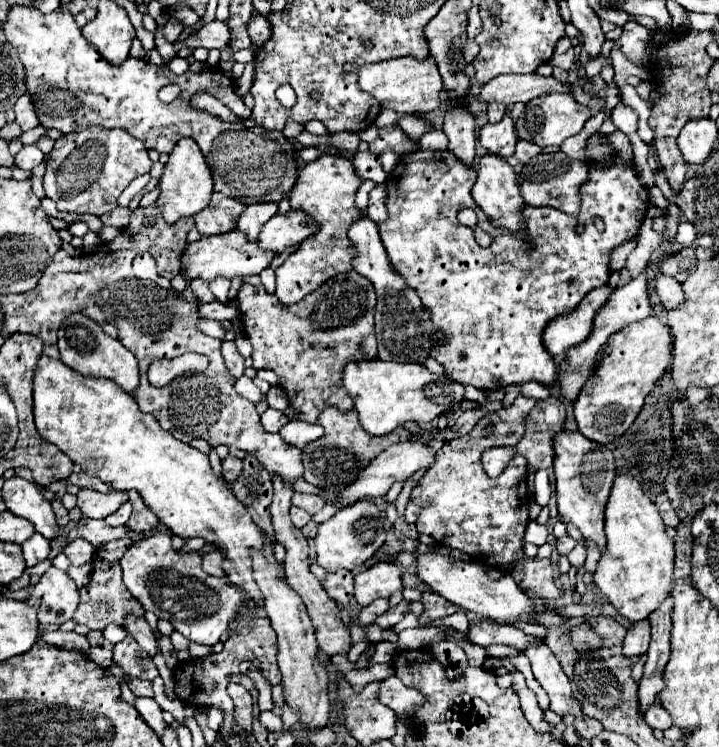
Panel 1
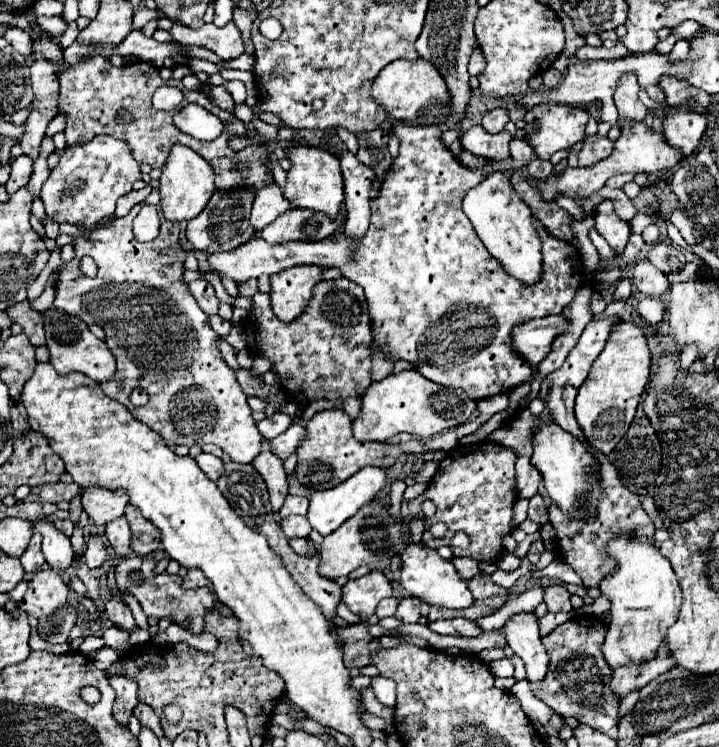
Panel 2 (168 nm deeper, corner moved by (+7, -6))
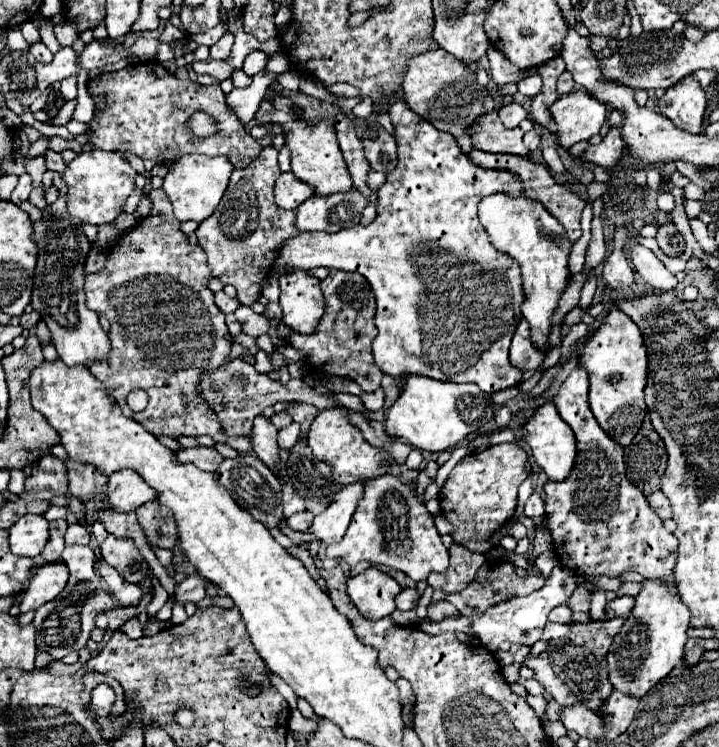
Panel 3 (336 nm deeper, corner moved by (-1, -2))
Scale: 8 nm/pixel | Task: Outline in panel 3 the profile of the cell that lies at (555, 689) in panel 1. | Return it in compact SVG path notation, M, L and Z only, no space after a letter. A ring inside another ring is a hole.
M557 565L539 591L535 591L527 597L513 597L511 601L497 603L497 605L489 607L483 615L473 617L471 619L471 631L483 643L483 647L487 647L489 651L497 651L503 641L533 645L543 633L549 611L553 607L565 603L573 595L573 591L577 589L577 585L579 585L579 577L571 569L567 569L563 565Z

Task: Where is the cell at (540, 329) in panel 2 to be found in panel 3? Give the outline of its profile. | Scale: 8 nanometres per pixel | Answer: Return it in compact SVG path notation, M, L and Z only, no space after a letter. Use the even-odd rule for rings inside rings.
M521 319L511 341L511 363L523 371L535 371L543 363L543 359L545 353L537 349L529 339L529 323Z

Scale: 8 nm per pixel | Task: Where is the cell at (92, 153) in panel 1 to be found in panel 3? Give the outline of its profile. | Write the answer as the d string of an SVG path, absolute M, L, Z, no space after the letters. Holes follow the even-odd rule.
M93 149L77 155L77 159L73 159L63 173L63 179L69 185L67 209L71 217L77 217L83 223L93 223L93 225L113 223L121 213L121 207L127 201L129 193L133 191L135 177L137 171L117 151Z

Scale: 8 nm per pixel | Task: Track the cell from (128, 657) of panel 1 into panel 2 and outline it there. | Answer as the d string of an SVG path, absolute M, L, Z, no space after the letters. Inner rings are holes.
M111 675L109 683L117 691L113 715L119 723L127 725L127 717L133 713L133 705L137 705L137 681L127 675Z

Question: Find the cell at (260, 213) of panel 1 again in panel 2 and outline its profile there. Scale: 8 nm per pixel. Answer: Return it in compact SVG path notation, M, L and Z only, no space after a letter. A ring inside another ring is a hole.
M277 185L261 189L253 201L253 211L249 217L251 227L255 229L255 235L261 233L261 229L269 223L273 223L279 215L283 215L287 209L291 209L289 201L283 197L281 189Z

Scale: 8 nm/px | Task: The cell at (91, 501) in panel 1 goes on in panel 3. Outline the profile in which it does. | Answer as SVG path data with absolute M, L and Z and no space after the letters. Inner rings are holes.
M121 469L109 477L107 499L113 509L129 513L141 507L143 503L155 501L157 493L153 487L145 485L145 479L141 479L141 475L131 469Z

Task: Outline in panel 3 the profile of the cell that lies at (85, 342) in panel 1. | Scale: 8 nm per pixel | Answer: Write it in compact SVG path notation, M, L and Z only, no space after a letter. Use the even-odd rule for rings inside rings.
M61 195L55 203L41 211L41 219L33 223L33 241L37 245L37 267L31 305L51 331L51 343L55 345L59 359L73 367L85 365L91 359L101 359L109 353L111 343L103 327L99 325L99 315L85 305L85 261L91 251L91 241L83 233L83 223L73 221L65 207L65 197Z

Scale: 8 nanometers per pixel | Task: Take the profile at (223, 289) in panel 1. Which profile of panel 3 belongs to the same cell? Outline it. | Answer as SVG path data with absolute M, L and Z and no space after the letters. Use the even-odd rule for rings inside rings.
M241 305L241 307L235 311L235 317L237 317L237 321L241 323L241 331L243 331L245 335L249 335L249 337L255 337L255 339L257 339L259 335L267 333L267 329L269 329L269 319L263 317L263 315L257 315L251 307Z

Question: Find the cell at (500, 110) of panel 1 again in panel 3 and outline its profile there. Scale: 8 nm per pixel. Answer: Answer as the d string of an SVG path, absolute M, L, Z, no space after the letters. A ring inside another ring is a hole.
M519 103L503 105L503 107L499 109L499 119L501 119L501 123L503 123L505 127L509 127L509 129L517 127L525 117L527 117L527 111L525 111L523 105L519 105Z

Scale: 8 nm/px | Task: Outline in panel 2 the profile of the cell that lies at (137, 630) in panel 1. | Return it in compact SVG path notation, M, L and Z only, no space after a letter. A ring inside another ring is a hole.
M109 599L109 601L105 603L105 617L107 617L113 625L121 627L121 629L127 631L127 633L133 633L133 631L139 629L137 623L135 623L135 619L133 619L133 615L131 615L131 611L129 611L129 607L127 607L123 601Z

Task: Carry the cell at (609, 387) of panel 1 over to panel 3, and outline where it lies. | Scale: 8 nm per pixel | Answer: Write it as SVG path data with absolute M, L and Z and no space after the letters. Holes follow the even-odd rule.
M611 309L609 315L605 317L605 321L601 323L601 327L585 343L577 345L575 351L577 351L577 357L579 357L579 365L589 375L589 383L591 383L589 405L591 405L595 419L599 421L601 429L613 441L617 441L619 445L629 445L633 441L633 437L637 435L637 431L641 429L645 413L647 413L647 405L643 401L643 389L645 389L645 383L647 383L647 351L645 351L639 327L623 311Z

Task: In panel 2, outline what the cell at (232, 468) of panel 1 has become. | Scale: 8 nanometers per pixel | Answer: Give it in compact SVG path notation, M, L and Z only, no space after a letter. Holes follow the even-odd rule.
M201 453L199 457L195 457L197 465L201 467L201 471L205 471L205 475L211 479L211 481L217 481L223 473L223 461L215 455L209 455L209 453Z

